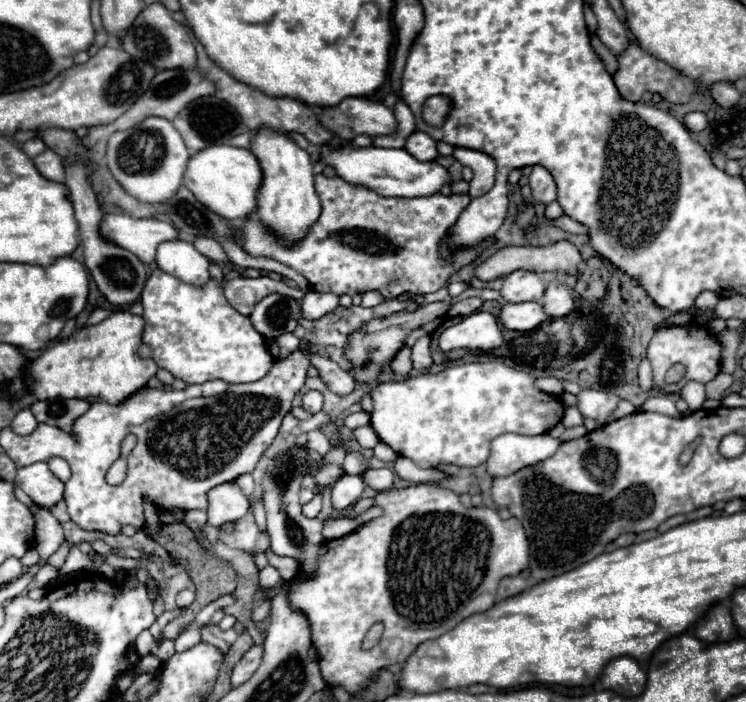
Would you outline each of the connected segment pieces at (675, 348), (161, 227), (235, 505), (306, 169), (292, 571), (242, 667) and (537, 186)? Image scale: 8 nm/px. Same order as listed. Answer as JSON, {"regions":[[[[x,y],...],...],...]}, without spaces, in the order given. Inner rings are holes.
{"regions":[[[[692,320],[686,326],[670,326],[666,328],[666,334],[654,334],[652,336],[652,372],[654,372],[654,386],[664,390],[664,392],[680,392],[682,388],[682,380],[676,384],[666,384],[664,382],[664,374],[668,372],[670,366],[674,366],[676,362],[684,364],[686,368],[686,376],[684,380],[696,380],[696,382],[710,382],[718,372],[720,372],[720,352],[722,352],[722,344],[720,340],[710,332],[708,326],[698,324],[696,320]]],[[[118,212],[104,214],[98,232],[100,236],[104,236],[104,240],[136,254],[144,264],[154,262],[156,248],[160,242],[178,238],[176,228],[172,228],[170,222],[158,218],[138,220]]],[[[224,482],[208,492],[208,522],[220,526],[242,518],[248,512],[248,498],[242,494],[236,482]]],[[[258,128],[250,138],[250,152],[258,158],[262,168],[262,182],[258,188],[256,214],[268,228],[272,228],[284,244],[296,244],[300,236],[308,234],[308,228],[320,216],[320,200],[314,190],[312,160],[306,150],[302,150],[286,132],[276,132],[272,128]]],[[[268,550],[266,552],[266,556],[268,556],[268,562],[280,572],[280,576],[282,576],[282,580],[292,580],[294,576],[296,576],[296,572],[298,572],[298,564],[296,564],[296,560],[292,560],[292,558],[282,558],[282,556],[276,556],[272,550]]],[[[254,644],[254,646],[240,658],[240,662],[234,666],[234,672],[232,672],[232,686],[244,684],[244,680],[248,680],[248,678],[256,672],[256,668],[258,668],[260,662],[262,662],[262,652],[264,652],[264,648],[262,648],[260,644]]],[[[538,164],[532,166],[530,188],[532,188],[534,200],[540,200],[542,204],[550,204],[552,200],[556,200],[556,182],[544,166],[538,166]]]]}

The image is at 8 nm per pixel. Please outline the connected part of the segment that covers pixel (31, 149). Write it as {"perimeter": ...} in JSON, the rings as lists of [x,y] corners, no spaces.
{"perimeter":[[[34,136],[34,138],[30,138],[28,142],[22,144],[22,150],[24,150],[30,158],[36,158],[38,154],[42,154],[42,152],[46,150],[46,146],[44,146],[44,142],[42,142],[38,136]]]}

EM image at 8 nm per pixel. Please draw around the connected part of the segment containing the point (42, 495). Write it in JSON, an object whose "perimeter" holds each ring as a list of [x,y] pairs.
{"perimeter":[[[46,462],[18,468],[16,486],[20,486],[40,508],[50,508],[64,498],[64,484],[50,472]]]}

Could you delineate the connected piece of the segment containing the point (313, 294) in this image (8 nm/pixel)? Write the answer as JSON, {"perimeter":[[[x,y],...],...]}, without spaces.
{"perimeter":[[[310,290],[302,298],[302,316],[308,320],[318,320],[338,308],[338,294]]]}

